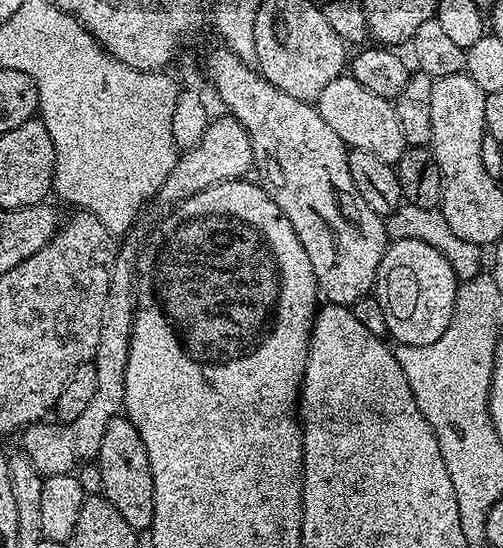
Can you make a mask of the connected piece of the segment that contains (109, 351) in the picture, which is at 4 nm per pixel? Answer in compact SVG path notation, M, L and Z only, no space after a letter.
M120 247L115 257L115 267L111 269L107 313L101 326L101 342L97 346L93 361L97 370L97 394L93 394L89 406L85 406L84 412L73 422L58 426L59 428L47 423L28 424L22 429L23 452L31 459L32 466L40 472L40 477L65 476L94 461L101 450L101 438L105 438L105 426L109 426L109 422L113 422L113 418L124 411L125 366L129 362L136 295L137 255L135 256L131 248Z

